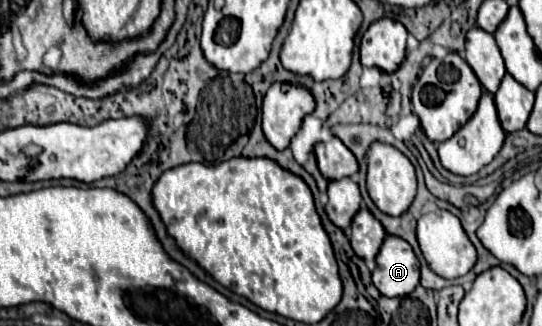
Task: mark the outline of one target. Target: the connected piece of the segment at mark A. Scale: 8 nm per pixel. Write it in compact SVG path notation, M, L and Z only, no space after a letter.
M385 237L381 251L377 255L377 269L373 271L373 285L385 295L385 297L401 297L409 295L419 285L419 261L401 237Z

